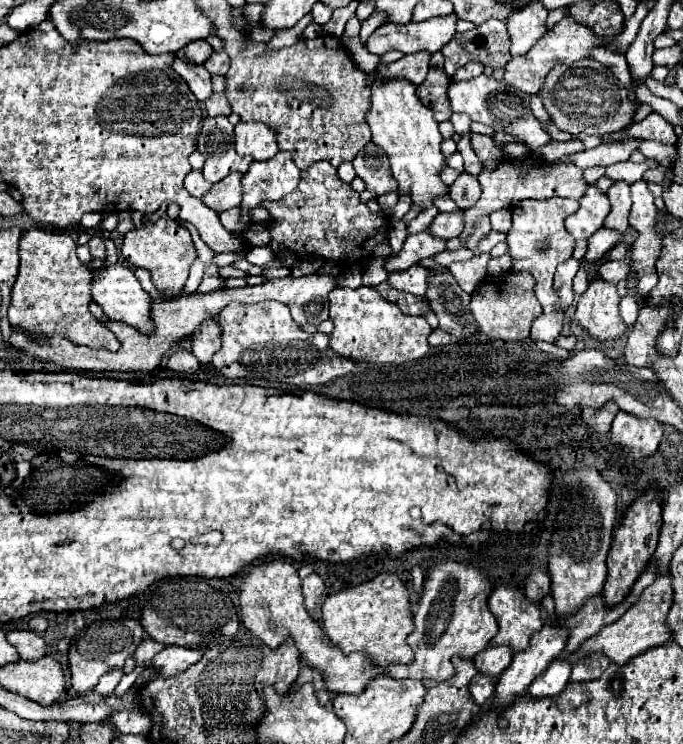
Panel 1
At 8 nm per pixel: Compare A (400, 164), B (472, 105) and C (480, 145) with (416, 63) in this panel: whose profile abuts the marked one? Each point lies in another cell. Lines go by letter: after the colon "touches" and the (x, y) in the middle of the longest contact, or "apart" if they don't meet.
A: touches (395, 76)
B: apart
C: apart

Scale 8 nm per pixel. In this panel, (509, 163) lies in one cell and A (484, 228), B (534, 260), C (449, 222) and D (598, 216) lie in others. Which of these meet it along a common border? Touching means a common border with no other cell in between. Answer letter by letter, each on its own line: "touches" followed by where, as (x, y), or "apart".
A: touches (474, 227)
B: touches (545, 199)
C: touches (463, 222)
D: touches (583, 194)

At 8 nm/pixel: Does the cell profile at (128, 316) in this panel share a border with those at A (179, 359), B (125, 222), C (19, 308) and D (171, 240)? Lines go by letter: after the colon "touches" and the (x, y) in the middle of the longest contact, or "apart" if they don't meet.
A: apart
B: apart
C: touches (90, 286)
D: touches (126, 264)

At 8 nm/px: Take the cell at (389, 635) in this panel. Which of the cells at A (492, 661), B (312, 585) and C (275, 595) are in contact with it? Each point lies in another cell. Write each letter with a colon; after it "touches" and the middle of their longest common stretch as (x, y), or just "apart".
A: apart
B: touches (321, 603)
C: touches (352, 652)

